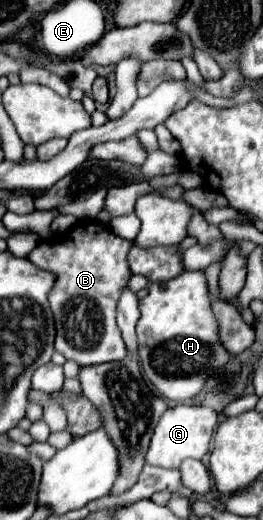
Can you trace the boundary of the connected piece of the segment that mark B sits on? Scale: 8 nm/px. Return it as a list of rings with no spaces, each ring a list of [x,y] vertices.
[[[95,224],[93,234],[85,232],[85,236],[79,236],[77,232],[79,228],[61,238],[43,240],[29,254],[29,260],[35,266],[57,276],[57,282],[49,294],[49,304],[57,326],[55,350],[67,360],[75,360],[79,366],[123,360],[127,356],[127,348],[121,338],[121,330],[115,324],[115,308],[121,286],[125,286],[131,276],[127,252],[133,242],[107,232],[101,224]]]

